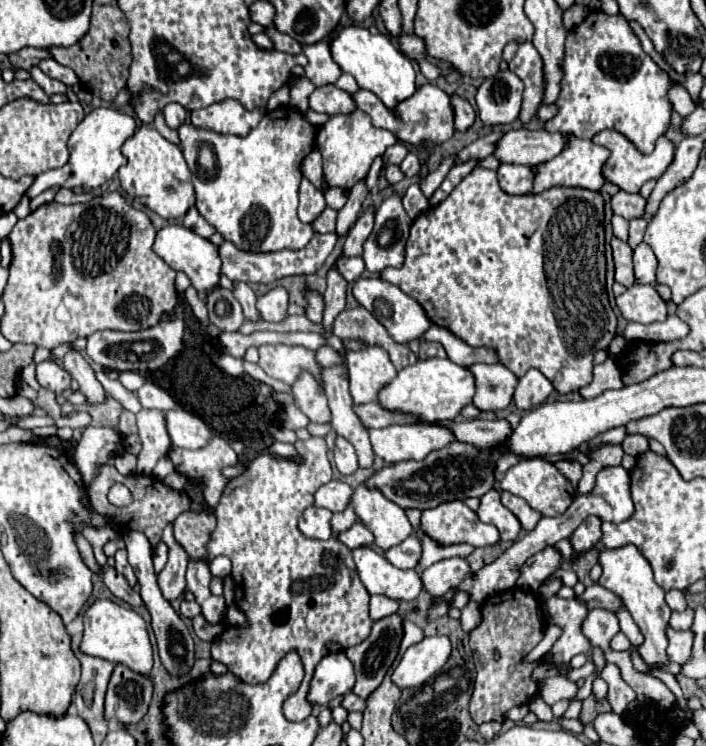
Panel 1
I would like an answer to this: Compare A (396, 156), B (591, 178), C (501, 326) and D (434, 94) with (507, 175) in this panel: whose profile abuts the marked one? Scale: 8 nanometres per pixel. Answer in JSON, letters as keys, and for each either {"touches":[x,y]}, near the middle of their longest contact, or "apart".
{"A":"apart","B":{"touches":[531,179]},"C":{"touches":[505,191]},"D":"apart"}

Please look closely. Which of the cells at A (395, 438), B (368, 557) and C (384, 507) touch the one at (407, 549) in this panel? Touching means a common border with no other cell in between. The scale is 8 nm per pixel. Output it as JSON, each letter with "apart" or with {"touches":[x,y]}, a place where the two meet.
{"A":"apart","B":{"touches":[395,565]},"C":{"touches":[399,542]}}

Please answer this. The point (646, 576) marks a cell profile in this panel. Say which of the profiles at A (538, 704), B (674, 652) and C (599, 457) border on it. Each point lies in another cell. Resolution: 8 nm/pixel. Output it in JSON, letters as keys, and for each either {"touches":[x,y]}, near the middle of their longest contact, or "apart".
{"A":"apart","B":{"touches":[667,644]},"C":"apart"}

